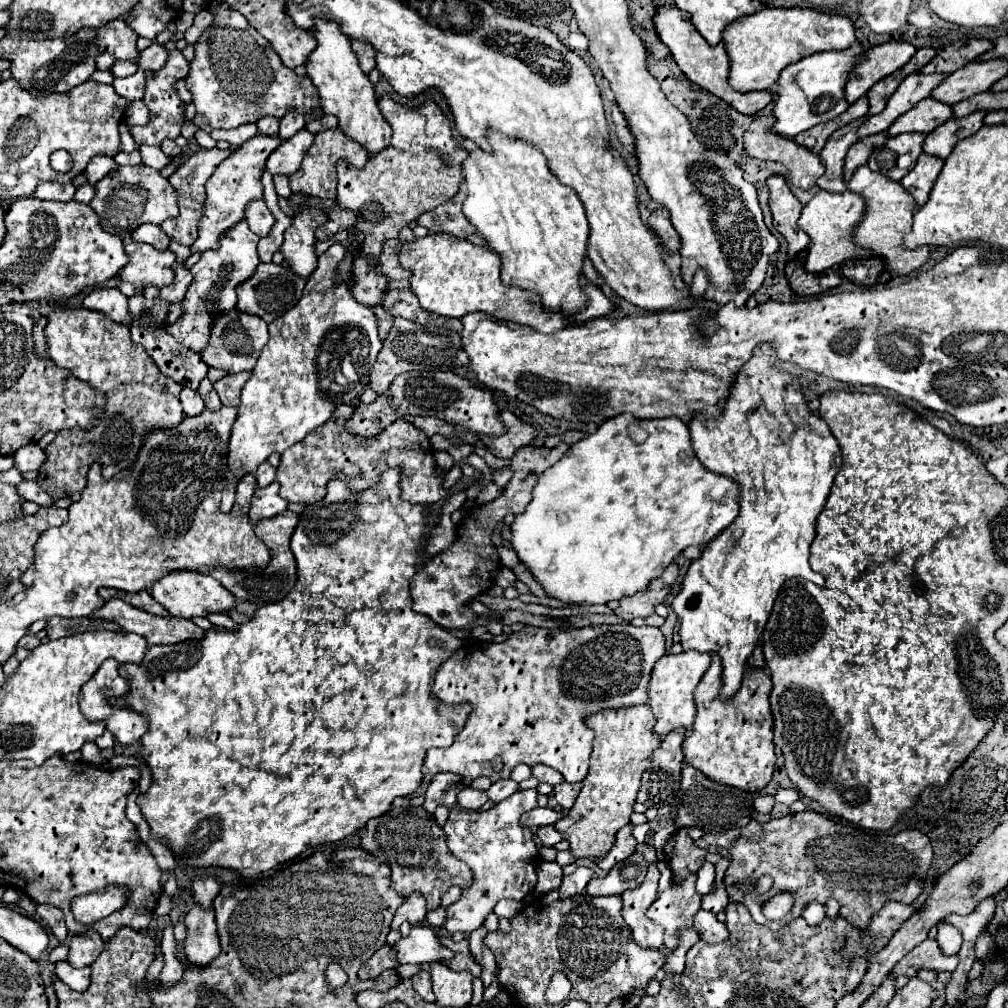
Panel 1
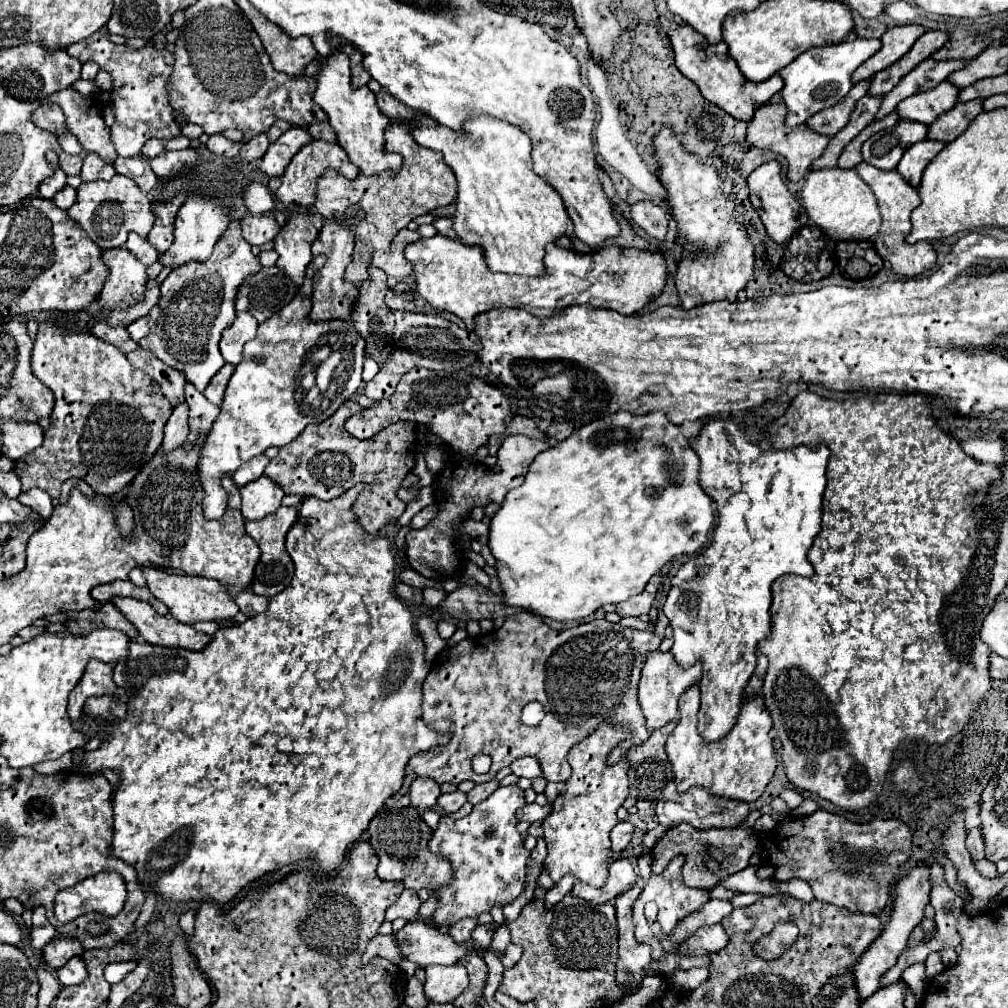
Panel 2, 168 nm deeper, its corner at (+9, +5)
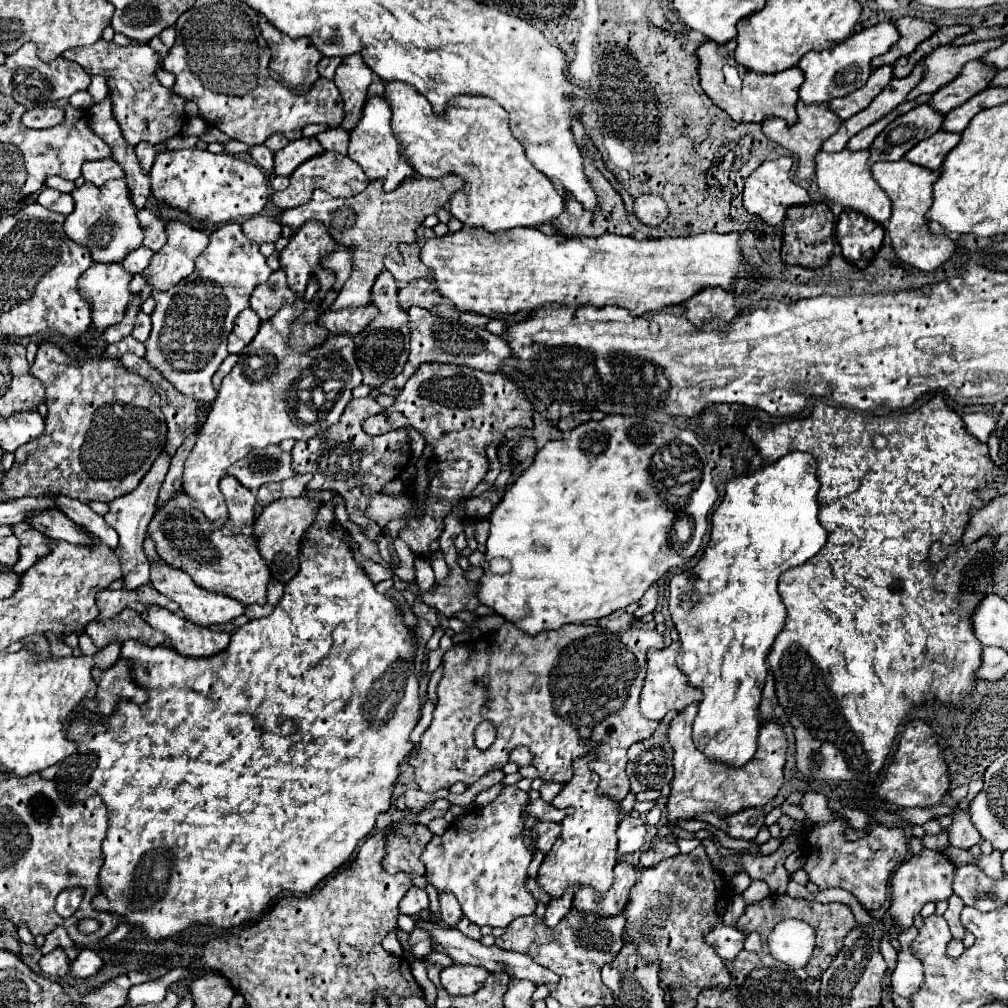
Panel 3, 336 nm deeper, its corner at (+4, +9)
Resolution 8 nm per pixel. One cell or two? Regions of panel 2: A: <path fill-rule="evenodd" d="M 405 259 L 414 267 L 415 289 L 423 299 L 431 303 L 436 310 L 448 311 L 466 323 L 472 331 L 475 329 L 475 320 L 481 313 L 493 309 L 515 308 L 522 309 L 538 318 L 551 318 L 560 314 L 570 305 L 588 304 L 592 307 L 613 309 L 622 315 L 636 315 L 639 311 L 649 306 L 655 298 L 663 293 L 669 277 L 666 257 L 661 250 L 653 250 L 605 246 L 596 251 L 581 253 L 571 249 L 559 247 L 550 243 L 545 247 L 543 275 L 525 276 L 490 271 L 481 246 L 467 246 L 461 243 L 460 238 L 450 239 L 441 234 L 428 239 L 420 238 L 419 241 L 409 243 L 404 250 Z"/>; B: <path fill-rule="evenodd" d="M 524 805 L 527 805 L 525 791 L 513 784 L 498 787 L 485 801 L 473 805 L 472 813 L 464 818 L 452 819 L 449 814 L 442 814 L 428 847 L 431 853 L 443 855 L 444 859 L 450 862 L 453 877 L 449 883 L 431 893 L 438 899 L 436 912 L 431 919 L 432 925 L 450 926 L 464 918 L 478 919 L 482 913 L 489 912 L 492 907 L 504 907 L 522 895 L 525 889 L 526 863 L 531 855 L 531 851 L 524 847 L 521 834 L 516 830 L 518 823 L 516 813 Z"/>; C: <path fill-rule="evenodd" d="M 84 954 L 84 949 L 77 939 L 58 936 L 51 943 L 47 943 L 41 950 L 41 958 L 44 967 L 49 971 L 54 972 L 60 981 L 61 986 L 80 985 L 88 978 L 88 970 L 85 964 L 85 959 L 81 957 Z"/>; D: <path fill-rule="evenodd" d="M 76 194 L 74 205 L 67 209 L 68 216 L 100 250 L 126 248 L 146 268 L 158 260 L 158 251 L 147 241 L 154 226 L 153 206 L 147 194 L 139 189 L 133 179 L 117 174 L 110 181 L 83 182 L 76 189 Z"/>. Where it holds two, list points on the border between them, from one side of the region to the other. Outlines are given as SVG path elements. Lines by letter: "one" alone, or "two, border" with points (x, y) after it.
A: one
B: one
C: two, border (80, 956), (72, 956), (62, 966), (53, 971)
D: two, border (146, 238), (132, 231), (126, 237), (123, 247)

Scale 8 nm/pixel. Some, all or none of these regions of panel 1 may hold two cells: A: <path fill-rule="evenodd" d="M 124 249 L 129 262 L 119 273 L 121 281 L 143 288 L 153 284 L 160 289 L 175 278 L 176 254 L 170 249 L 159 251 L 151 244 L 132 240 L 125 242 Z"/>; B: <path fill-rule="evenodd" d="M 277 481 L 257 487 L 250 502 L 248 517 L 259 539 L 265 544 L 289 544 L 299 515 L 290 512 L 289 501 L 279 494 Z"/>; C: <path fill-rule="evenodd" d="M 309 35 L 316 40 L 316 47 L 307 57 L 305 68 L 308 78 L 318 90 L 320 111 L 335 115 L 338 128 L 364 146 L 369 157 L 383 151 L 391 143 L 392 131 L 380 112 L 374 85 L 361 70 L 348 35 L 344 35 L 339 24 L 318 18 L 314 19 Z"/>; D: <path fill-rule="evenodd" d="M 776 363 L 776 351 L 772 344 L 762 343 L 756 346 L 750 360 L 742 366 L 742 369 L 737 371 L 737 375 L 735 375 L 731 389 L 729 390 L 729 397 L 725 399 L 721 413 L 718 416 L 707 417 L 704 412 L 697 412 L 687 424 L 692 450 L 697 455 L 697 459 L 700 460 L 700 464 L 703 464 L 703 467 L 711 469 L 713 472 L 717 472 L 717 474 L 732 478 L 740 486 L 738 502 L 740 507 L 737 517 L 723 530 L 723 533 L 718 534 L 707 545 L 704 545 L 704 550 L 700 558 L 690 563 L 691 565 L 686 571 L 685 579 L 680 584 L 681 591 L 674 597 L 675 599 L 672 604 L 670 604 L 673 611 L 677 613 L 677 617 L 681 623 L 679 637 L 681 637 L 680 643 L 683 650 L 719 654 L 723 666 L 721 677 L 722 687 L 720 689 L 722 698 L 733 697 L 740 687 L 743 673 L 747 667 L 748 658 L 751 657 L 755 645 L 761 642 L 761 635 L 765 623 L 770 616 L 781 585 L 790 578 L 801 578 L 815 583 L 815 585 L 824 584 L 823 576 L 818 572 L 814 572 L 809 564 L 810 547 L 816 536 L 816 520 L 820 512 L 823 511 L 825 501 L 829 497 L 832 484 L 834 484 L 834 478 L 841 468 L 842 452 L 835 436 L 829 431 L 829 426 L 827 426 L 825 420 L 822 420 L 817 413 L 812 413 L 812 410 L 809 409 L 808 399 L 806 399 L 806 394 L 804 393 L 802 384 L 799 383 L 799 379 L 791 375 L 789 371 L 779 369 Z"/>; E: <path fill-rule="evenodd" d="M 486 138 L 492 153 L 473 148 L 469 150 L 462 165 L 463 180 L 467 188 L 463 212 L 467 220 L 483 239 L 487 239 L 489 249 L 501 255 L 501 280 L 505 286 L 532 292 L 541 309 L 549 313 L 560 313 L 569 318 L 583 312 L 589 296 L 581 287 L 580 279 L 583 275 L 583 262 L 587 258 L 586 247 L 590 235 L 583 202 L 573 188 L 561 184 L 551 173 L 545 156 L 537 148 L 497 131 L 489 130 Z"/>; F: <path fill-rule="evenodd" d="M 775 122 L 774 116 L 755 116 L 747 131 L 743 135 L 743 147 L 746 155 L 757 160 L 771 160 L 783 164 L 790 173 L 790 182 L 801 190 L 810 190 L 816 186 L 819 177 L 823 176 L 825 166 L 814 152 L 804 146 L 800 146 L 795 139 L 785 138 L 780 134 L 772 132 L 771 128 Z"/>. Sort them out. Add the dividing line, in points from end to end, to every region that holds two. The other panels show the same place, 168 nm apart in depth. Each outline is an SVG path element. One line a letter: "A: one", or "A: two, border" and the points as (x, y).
A: one
B: two, border (287, 509), (272, 517), (260, 519), (253, 524)
C: one
D: one
E: one
F: one

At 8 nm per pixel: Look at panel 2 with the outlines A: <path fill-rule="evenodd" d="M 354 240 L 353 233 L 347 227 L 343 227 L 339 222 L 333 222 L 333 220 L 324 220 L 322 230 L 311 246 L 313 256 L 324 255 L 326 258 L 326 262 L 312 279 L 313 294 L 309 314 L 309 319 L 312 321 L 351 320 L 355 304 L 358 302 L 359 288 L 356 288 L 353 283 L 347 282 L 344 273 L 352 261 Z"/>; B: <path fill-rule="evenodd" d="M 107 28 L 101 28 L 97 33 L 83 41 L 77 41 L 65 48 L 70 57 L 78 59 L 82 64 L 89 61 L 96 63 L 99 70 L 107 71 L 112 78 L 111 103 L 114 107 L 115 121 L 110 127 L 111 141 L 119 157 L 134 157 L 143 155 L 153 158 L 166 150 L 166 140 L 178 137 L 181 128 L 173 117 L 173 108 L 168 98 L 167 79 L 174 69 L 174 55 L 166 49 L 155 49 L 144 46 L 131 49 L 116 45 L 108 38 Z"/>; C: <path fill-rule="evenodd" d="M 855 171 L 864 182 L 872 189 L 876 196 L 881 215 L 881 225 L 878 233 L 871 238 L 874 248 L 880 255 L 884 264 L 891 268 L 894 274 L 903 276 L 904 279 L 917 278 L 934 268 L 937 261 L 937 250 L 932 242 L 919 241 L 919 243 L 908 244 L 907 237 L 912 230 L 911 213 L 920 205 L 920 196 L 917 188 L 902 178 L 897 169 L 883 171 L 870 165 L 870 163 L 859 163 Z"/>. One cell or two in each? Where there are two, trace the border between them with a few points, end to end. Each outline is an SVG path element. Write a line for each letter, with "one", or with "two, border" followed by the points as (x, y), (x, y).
A: one
B: two, border (165, 140), (156, 137), (150, 138), (141, 147), (141, 153)
C: one

